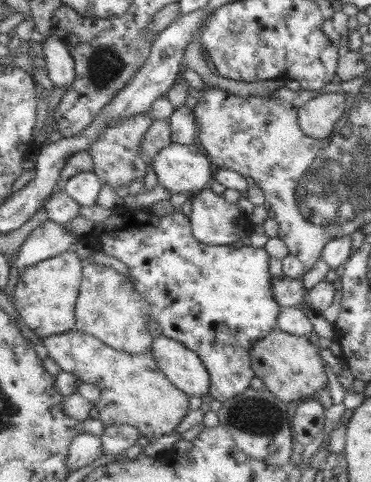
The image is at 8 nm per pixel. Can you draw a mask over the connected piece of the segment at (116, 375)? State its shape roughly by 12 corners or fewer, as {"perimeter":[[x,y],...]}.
{"perimeter":[[78,329],[43,338],[64,372],[100,386],[108,426],[177,433],[190,397],[153,348]]}

